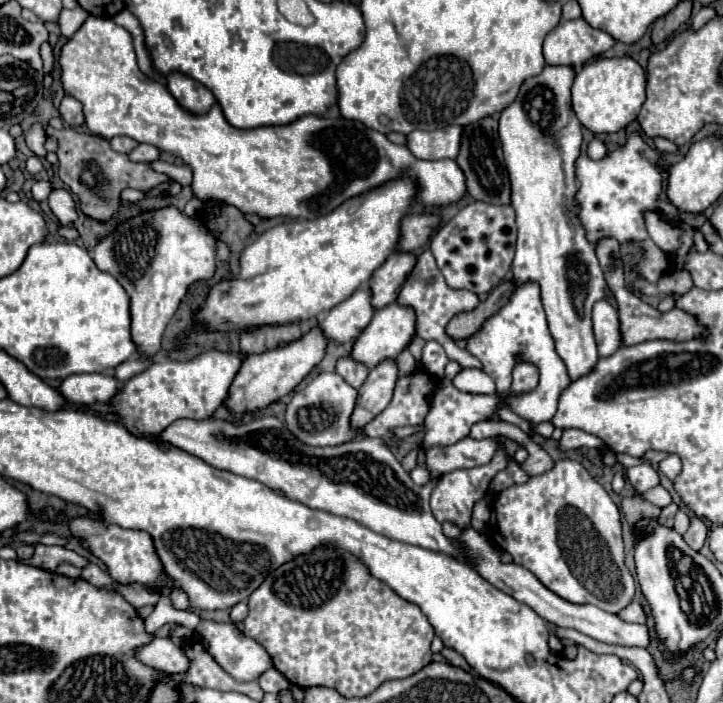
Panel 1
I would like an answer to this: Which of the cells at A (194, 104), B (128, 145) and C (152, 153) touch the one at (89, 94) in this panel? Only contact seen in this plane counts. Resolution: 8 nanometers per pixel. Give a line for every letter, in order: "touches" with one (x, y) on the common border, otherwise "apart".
A: touches (184, 106)
B: touches (126, 136)
C: touches (152, 145)

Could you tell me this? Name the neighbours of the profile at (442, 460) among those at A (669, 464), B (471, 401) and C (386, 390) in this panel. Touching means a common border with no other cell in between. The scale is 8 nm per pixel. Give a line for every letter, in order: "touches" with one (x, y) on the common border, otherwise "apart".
A: apart
B: touches (446, 445)
C: apart

